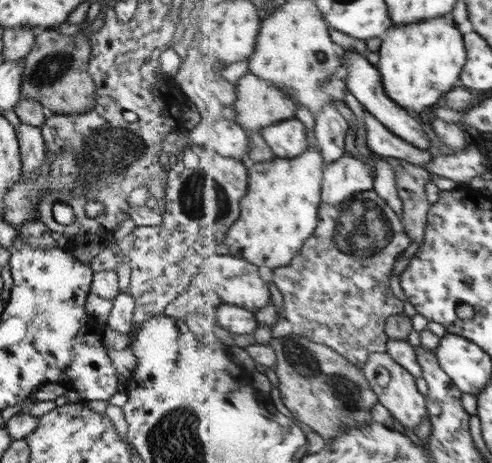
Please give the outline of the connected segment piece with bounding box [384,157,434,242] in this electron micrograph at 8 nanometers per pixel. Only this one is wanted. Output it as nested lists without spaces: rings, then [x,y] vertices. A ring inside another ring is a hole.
[[[401,158],[384,159],[394,167],[397,174],[397,189],[404,202],[406,230],[413,241],[424,241],[429,227],[429,214],[434,205],[428,200],[428,184],[434,173]]]

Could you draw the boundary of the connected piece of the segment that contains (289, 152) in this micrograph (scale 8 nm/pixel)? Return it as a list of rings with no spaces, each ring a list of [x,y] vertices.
[[[297,118],[266,127],[262,132],[278,157],[295,159],[311,147],[306,124]]]

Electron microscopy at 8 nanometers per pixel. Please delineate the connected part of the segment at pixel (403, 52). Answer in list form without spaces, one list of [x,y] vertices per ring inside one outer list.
[[[452,16],[426,19],[422,23],[394,26],[384,37],[378,65],[388,94],[417,117],[438,104],[444,94],[461,87],[462,73],[469,62],[465,34]]]

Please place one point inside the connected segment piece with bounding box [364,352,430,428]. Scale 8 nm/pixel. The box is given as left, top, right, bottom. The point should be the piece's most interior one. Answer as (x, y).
(396, 386)

